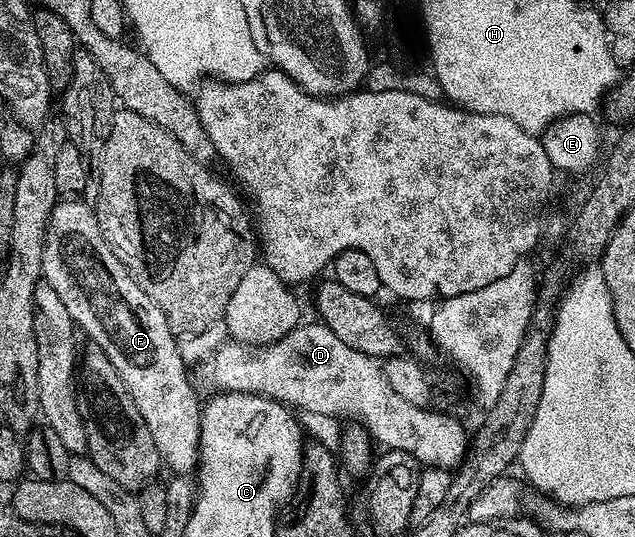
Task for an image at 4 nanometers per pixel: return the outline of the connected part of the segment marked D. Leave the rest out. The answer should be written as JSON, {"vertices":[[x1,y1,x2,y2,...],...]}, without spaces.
{"vertices":[[323,321,308,322,299,324,270,346,243,346,226,340,198,366,203,365,197,381,202,381,210,392,261,394,306,414,359,417,382,448,403,450,426,468,454,468,463,461,468,453,468,432,453,418,453,413,408,404,408,400,396,396,375,359,348,347]]}

